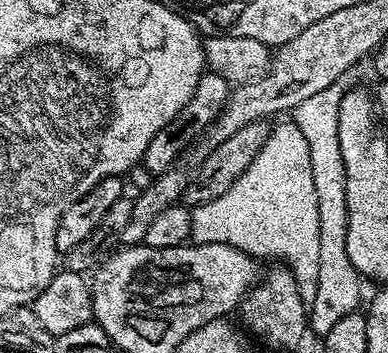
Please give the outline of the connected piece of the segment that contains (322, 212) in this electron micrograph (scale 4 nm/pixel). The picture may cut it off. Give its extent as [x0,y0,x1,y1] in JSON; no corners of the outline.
[291,83,361,337]

